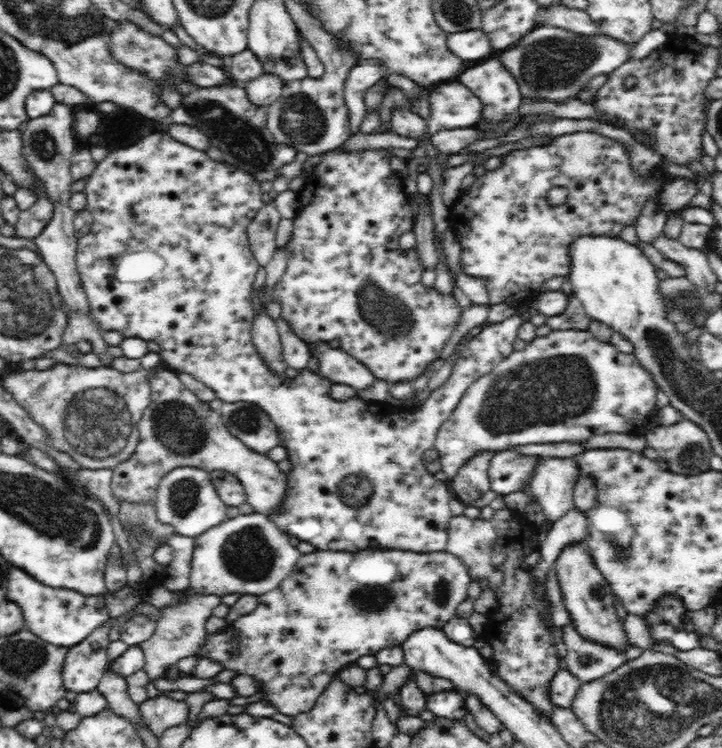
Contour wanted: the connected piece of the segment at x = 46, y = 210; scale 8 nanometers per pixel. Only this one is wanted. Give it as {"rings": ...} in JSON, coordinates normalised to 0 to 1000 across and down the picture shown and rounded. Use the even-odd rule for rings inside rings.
{"rings":[[[64,262],[53,266],[42,278],[29,282],[21,297],[22,317],[46,320],[66,299],[73,275]]]}

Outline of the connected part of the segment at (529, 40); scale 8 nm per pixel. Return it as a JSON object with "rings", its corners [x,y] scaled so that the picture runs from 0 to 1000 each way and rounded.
{"rings":[[[747,33],[720,52],[709,67],[695,70],[693,80],[704,96],[715,102],[723,130],[780,135],[799,130],[806,115],[830,99],[842,98],[871,80],[870,68],[877,59],[867,59],[839,47],[807,48],[770,36]]]}

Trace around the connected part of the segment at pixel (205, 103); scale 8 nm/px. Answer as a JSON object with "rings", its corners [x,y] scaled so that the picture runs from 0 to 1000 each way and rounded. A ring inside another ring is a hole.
{"rings":[[[319,103],[314,111],[274,116],[258,124],[249,142],[233,155],[233,160],[222,160],[222,166],[271,170],[289,184],[294,197],[307,203],[310,215],[352,233],[355,241],[364,245],[391,234],[391,225],[406,217],[410,209],[409,199],[395,198],[380,187],[370,170],[370,150],[370,143],[349,139],[338,114]]]}

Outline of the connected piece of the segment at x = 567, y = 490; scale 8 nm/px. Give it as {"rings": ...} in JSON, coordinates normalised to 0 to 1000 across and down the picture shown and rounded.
{"rings":[[[748,611],[734,639],[737,667],[753,686],[760,702],[794,682],[794,655],[803,640],[792,612]]]}

